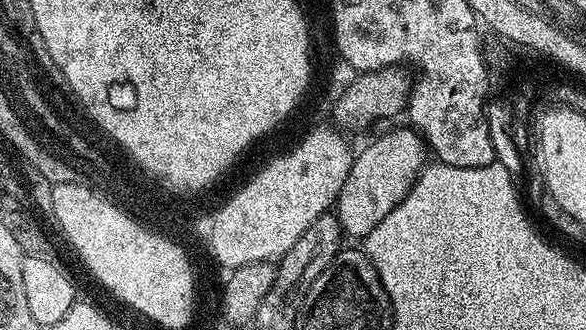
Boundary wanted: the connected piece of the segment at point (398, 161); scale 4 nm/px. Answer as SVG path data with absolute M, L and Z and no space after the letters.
M397 127L379 136L374 143L354 154L351 173L347 173L347 181L343 181L343 189L335 204L335 214L346 236L354 235L357 241L364 240L365 235L371 233L371 229L375 229L375 225L379 225L403 197L407 197L426 166L425 140L416 131L405 127Z

